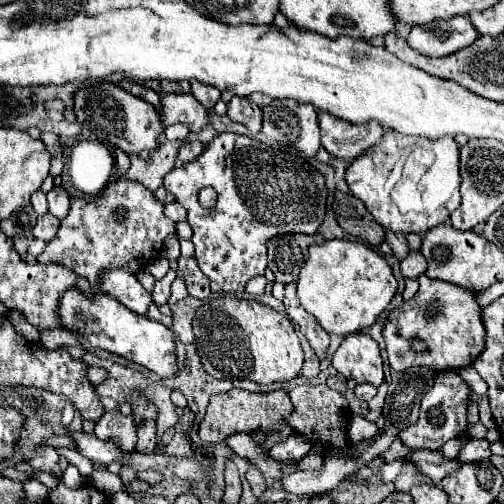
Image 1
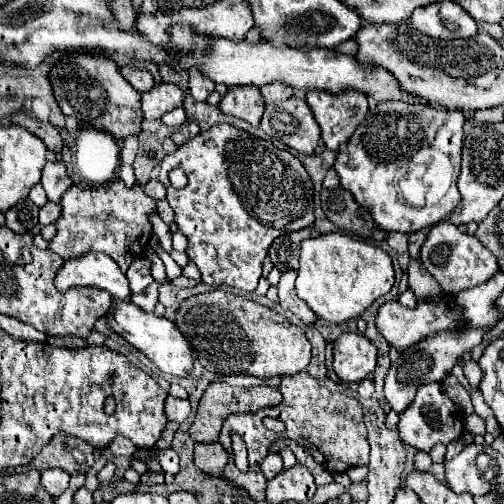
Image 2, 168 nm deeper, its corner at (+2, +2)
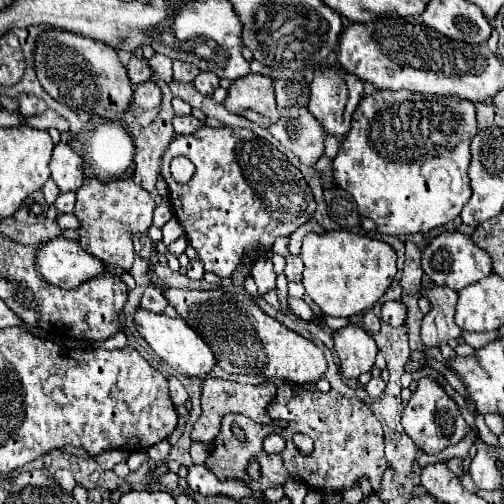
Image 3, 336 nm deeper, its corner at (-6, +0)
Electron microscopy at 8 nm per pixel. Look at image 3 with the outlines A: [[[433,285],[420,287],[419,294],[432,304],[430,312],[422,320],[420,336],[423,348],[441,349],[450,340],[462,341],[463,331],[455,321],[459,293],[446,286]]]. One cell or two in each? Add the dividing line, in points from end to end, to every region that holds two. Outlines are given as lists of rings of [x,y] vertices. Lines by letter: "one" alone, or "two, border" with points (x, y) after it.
A: one

